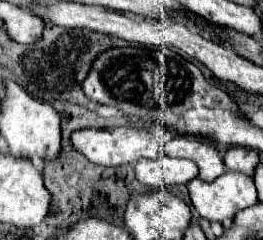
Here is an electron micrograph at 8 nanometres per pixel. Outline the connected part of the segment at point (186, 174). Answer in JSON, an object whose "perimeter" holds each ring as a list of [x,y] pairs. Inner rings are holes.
{"perimeter":[[[161,154],[155,160],[139,160],[135,164],[135,174],[141,184],[147,184],[151,188],[177,186],[187,184],[197,176],[197,164],[191,160],[179,160]]]}

